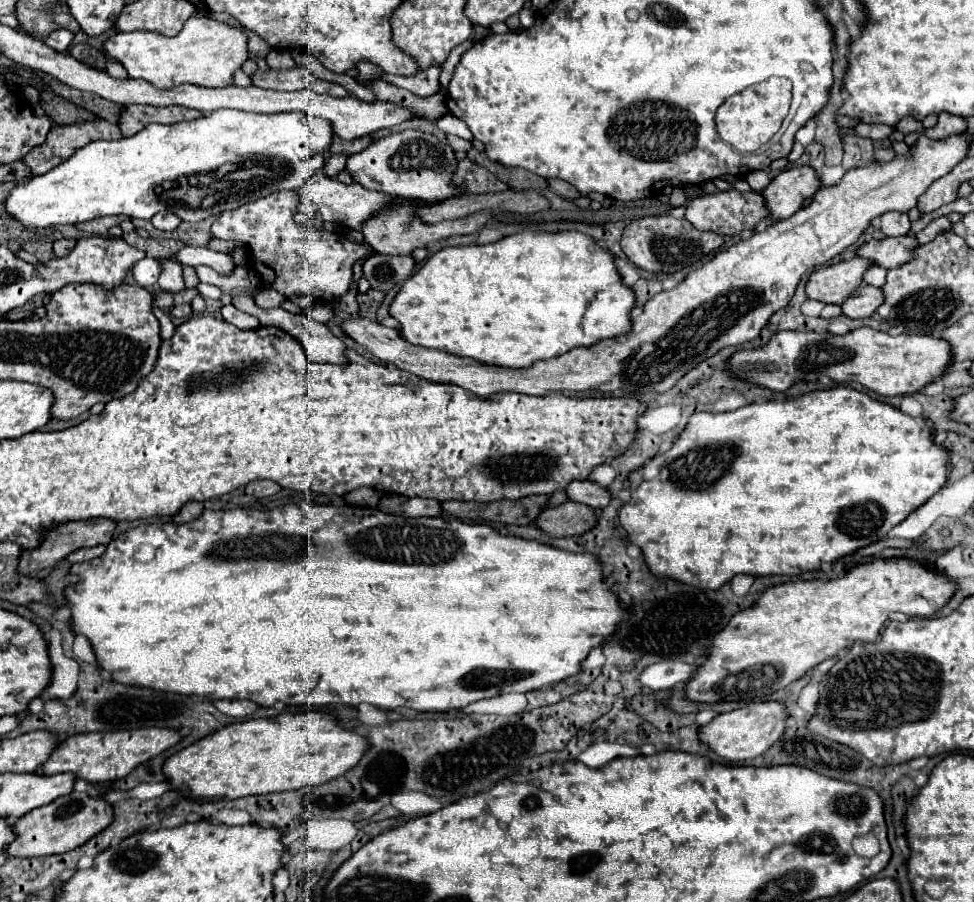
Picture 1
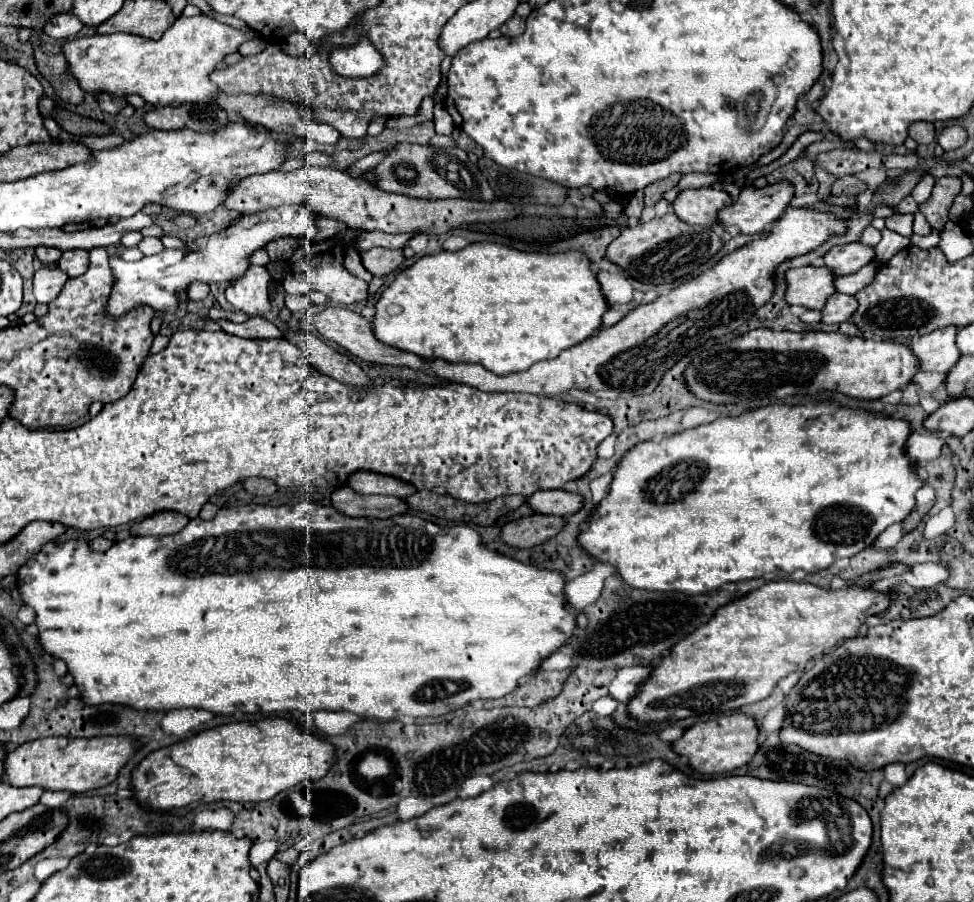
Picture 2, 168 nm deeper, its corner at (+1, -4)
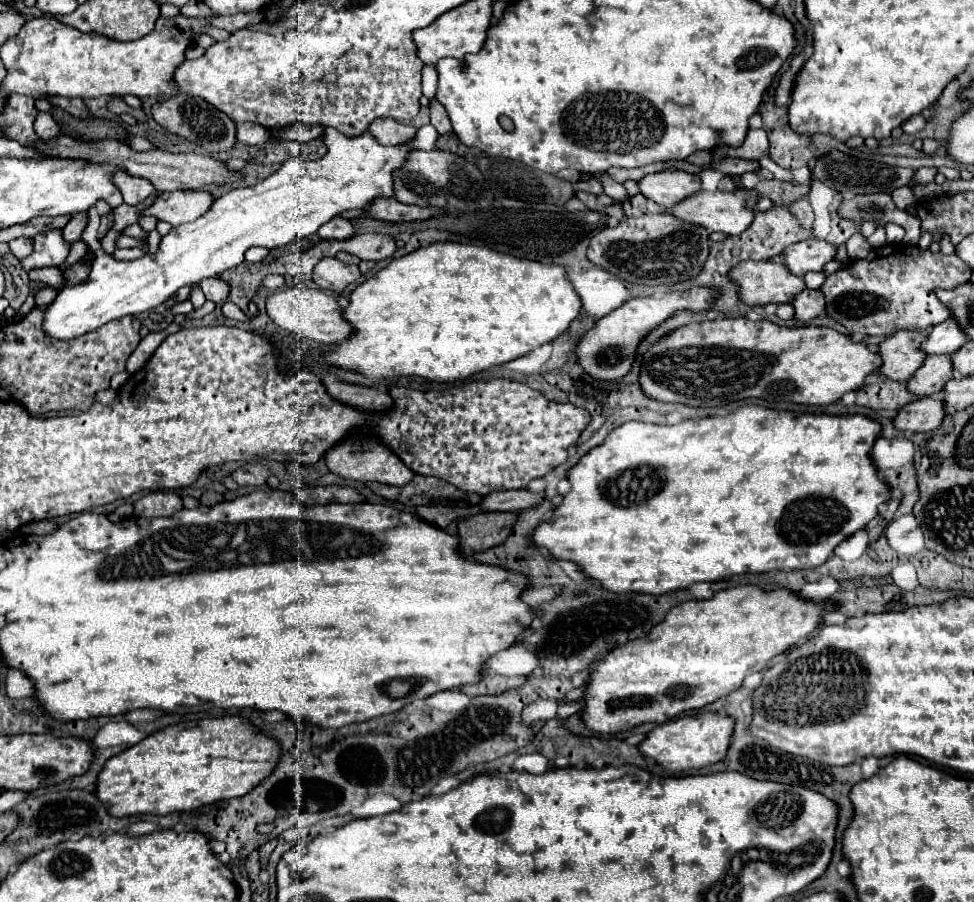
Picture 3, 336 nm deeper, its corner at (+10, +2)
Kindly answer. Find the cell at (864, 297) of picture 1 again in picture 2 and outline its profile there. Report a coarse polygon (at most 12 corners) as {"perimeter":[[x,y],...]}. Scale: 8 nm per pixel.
{"perimeter":[[836,292],[822,310],[826,324],[848,322],[856,296]]}

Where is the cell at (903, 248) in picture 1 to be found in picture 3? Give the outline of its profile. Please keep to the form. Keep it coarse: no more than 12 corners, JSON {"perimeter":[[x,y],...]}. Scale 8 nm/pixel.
{"perimeter":[[815,238],[783,250],[795,276],[819,272],[837,246]]}

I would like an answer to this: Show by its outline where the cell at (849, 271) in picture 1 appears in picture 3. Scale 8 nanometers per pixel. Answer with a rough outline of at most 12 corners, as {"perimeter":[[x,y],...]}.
{"perimeter":[[777,260],[739,262],[747,306],[789,302],[805,282]]}

